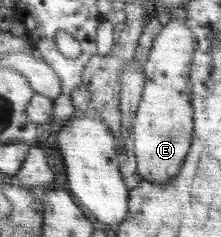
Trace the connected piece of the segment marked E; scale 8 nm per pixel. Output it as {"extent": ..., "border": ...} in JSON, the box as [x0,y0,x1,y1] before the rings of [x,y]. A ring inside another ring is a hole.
{"extent":[135,18,198,184],"border":[[[186,18],[172,19],[158,34],[150,60],[145,67],[148,83],[145,87],[140,110],[138,110],[138,118],[136,118],[135,153],[138,163],[137,172],[143,180],[168,184],[172,179],[178,177],[180,170],[184,169],[184,164],[187,163],[188,154],[191,153],[192,144],[195,141],[195,91],[191,87],[191,75],[198,49],[198,39],[192,33],[192,27],[188,25]]]}

